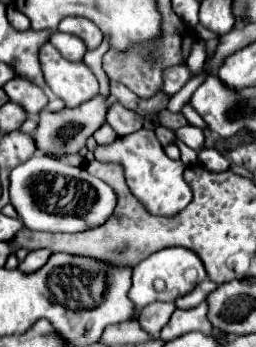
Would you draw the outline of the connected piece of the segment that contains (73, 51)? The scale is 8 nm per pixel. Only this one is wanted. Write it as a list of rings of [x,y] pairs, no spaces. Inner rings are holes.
[[[54,31],[50,35],[50,43],[68,59],[68,61],[82,61],[84,53],[86,53],[86,45],[74,37],[74,35],[68,35],[68,33],[60,33],[60,31]]]

